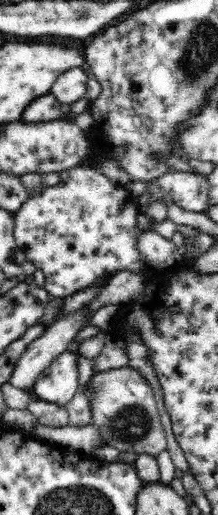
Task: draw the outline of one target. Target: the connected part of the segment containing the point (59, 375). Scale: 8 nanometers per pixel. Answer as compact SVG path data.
M61 353L45 371L39 375L30 392L39 399L65 405L77 393L79 379L79 353Z

